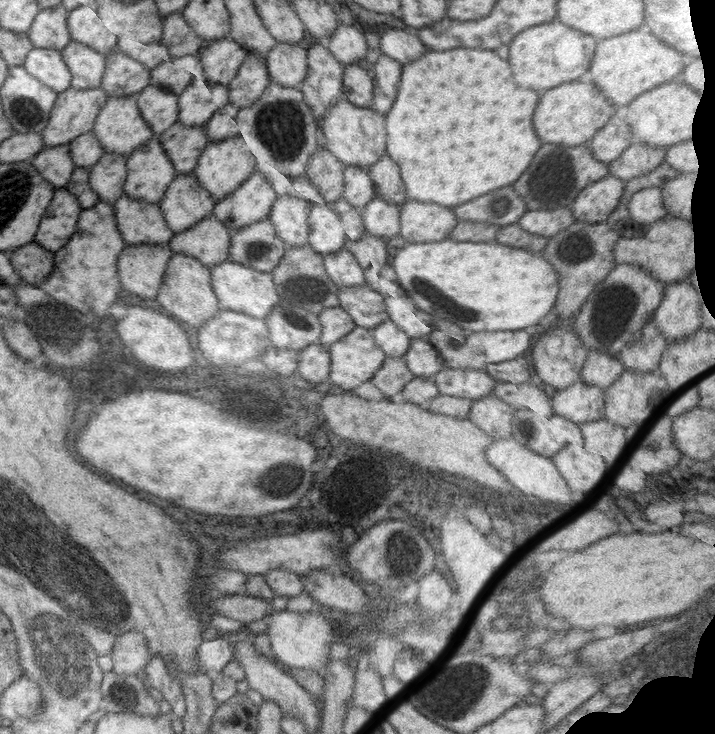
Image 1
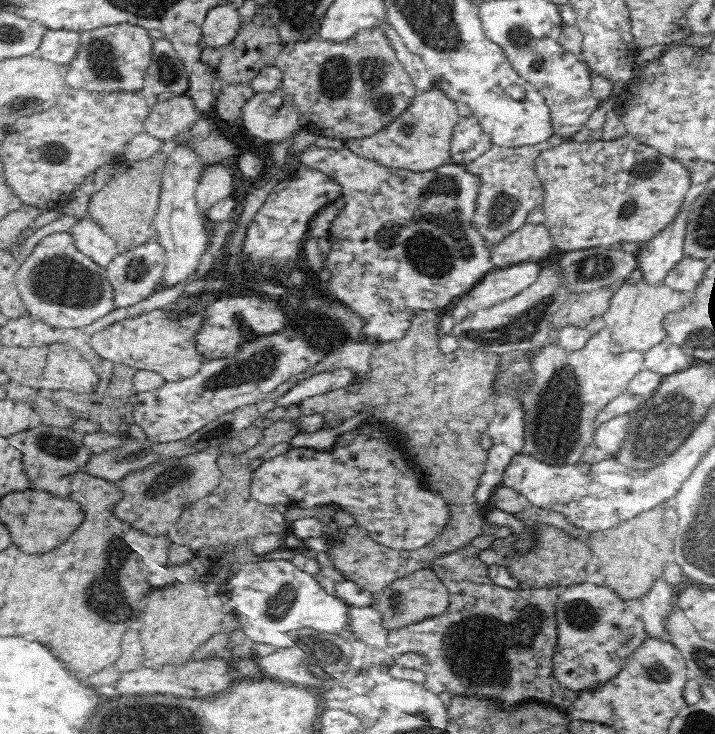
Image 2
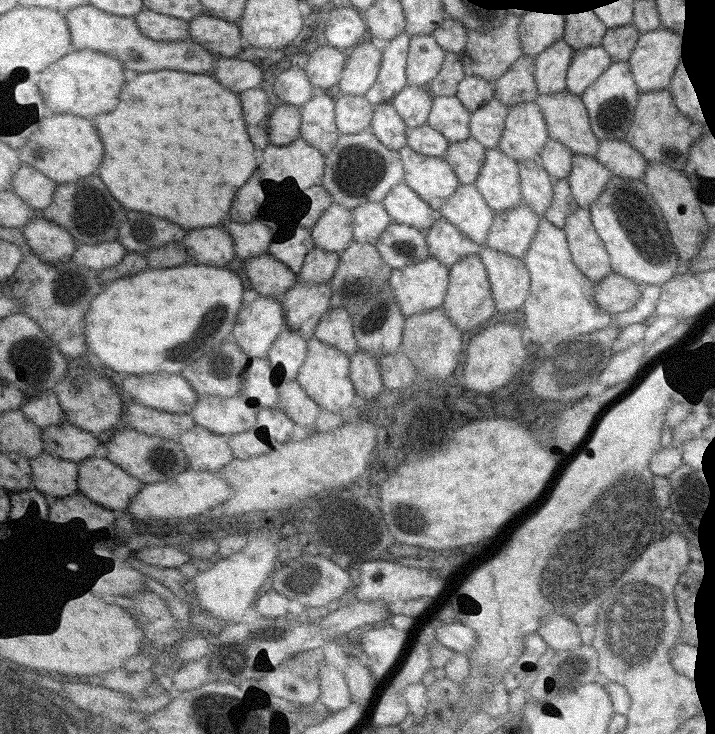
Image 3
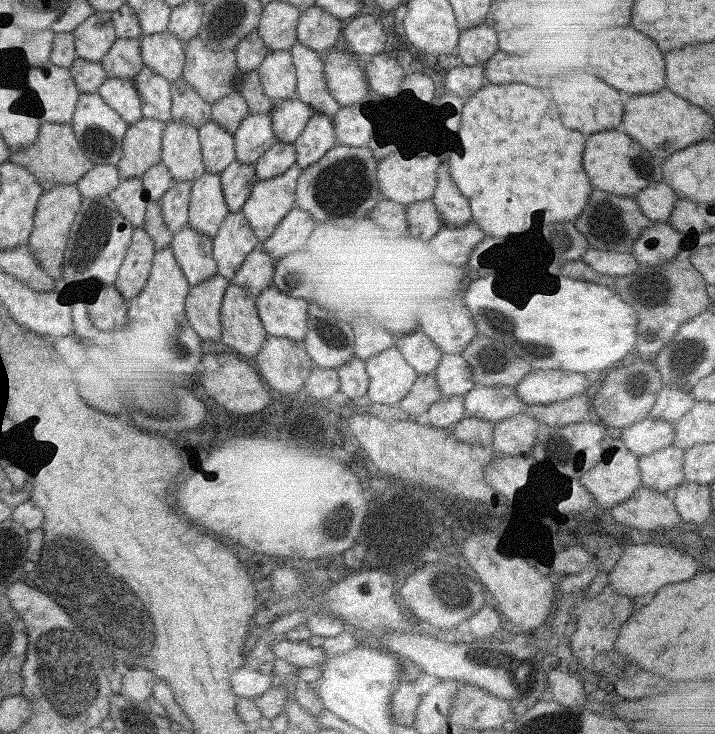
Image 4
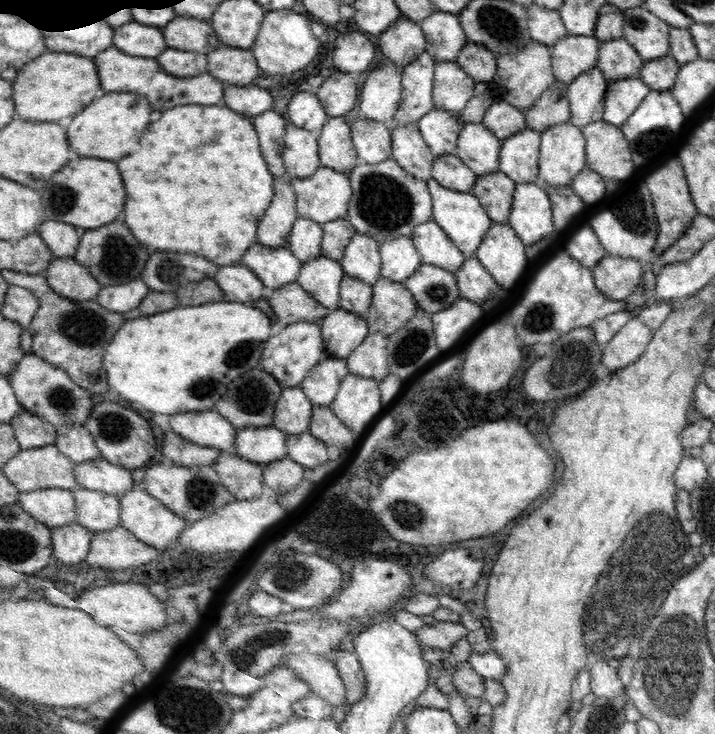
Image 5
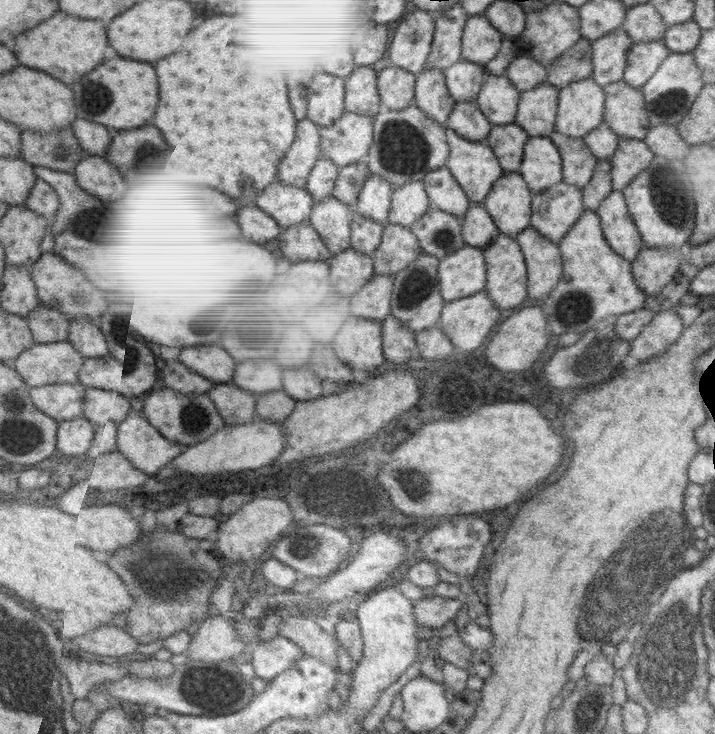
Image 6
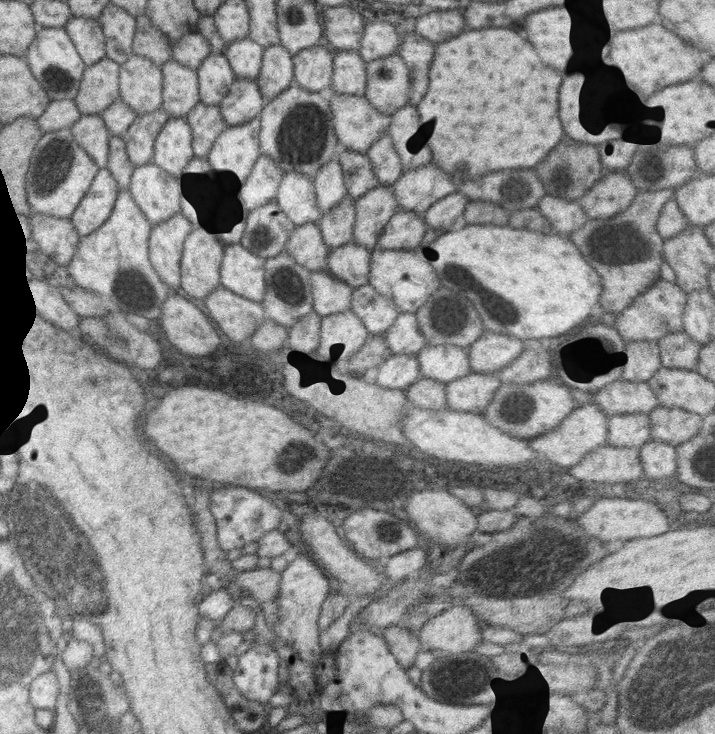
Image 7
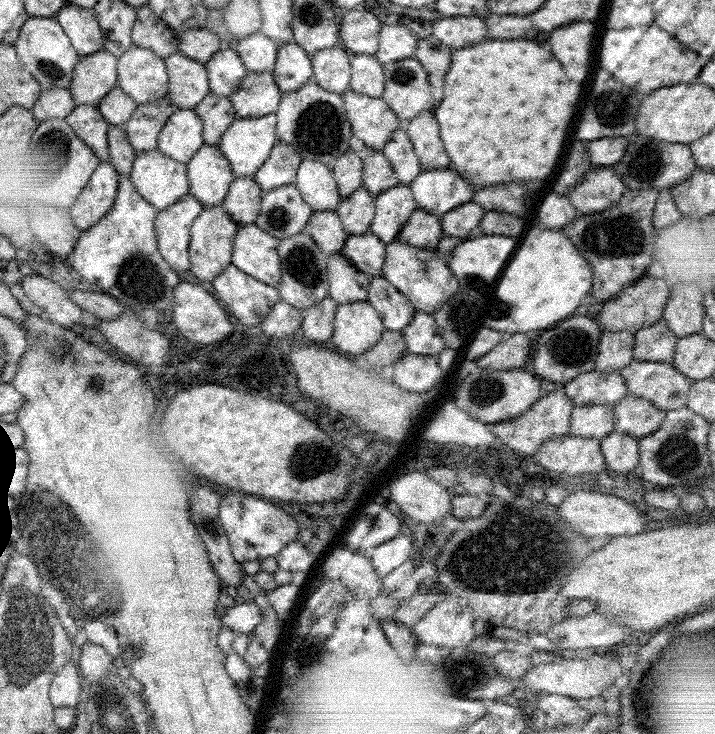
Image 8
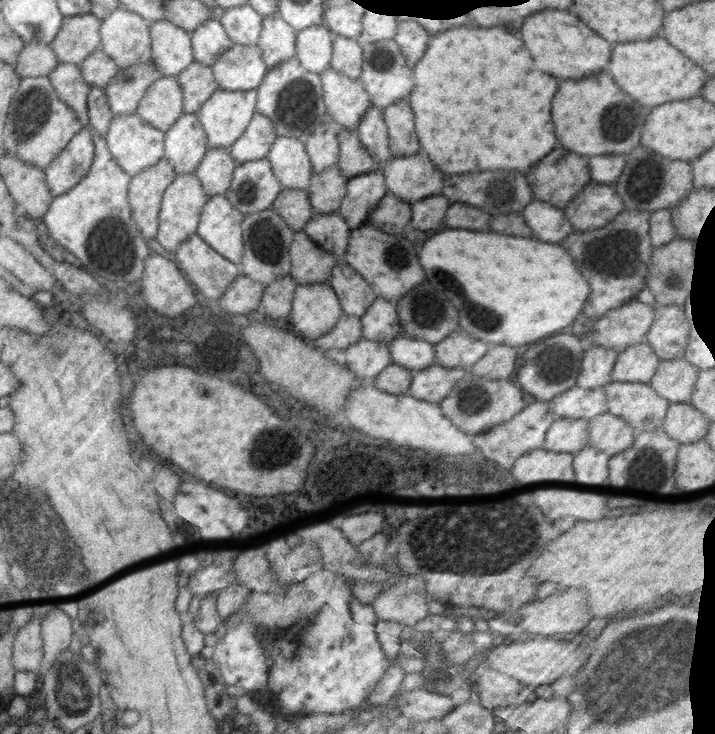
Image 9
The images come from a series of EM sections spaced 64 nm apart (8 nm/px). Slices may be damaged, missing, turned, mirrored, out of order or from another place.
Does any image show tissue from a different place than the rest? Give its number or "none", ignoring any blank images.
2

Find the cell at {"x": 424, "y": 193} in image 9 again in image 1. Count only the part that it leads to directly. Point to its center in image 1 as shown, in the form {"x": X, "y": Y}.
{"x": 381, "y": 220}

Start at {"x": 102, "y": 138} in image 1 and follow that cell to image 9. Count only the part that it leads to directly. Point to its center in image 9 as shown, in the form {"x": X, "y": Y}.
{"x": 125, "y": 37}

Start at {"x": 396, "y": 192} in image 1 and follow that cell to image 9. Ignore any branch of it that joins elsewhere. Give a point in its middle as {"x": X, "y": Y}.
{"x": 402, "y": 140}

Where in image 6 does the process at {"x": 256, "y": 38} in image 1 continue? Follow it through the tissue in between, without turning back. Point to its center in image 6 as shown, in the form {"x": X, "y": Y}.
{"x": 446, "y": 51}

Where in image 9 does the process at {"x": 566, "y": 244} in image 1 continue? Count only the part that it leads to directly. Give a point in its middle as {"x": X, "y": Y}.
{"x": 615, "y": 262}

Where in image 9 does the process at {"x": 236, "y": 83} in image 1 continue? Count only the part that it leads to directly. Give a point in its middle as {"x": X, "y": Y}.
{"x": 277, "y": 43}

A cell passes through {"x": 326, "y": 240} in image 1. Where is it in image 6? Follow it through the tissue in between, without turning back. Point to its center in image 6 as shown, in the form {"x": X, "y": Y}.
{"x": 375, "y": 199}

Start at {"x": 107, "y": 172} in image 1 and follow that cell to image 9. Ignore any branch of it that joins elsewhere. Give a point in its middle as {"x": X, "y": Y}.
{"x": 130, "y": 84}

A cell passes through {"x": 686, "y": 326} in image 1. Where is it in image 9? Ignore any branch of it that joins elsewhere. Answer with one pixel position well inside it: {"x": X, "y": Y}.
{"x": 667, "y": 336}

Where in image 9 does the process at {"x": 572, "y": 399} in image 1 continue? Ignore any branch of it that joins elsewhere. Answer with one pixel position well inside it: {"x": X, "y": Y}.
{"x": 576, "y": 404}

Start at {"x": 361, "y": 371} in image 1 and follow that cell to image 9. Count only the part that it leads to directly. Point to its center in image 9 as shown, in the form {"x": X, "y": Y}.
{"x": 315, "y": 309}

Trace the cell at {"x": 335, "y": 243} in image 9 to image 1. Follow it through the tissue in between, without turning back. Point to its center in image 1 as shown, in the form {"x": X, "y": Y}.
{"x": 366, "y": 307}

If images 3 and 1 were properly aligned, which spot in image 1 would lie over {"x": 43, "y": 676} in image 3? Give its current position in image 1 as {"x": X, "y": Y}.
{"x": 658, "y": 624}

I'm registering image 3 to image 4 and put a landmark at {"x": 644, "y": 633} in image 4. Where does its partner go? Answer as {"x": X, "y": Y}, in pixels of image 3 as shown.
{"x": 109, "y": 626}

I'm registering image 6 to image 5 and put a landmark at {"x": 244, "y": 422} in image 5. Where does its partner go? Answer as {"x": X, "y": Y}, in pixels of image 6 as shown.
{"x": 244, "y": 357}

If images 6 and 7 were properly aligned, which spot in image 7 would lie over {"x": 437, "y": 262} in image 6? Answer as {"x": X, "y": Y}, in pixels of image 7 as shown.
{"x": 268, "y": 265}

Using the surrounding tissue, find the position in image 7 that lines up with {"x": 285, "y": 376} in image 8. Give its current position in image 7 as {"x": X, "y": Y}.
{"x": 274, "y": 381}

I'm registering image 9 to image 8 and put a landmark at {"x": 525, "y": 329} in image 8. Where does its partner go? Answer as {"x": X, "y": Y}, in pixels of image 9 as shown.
{"x": 511, "y": 343}

